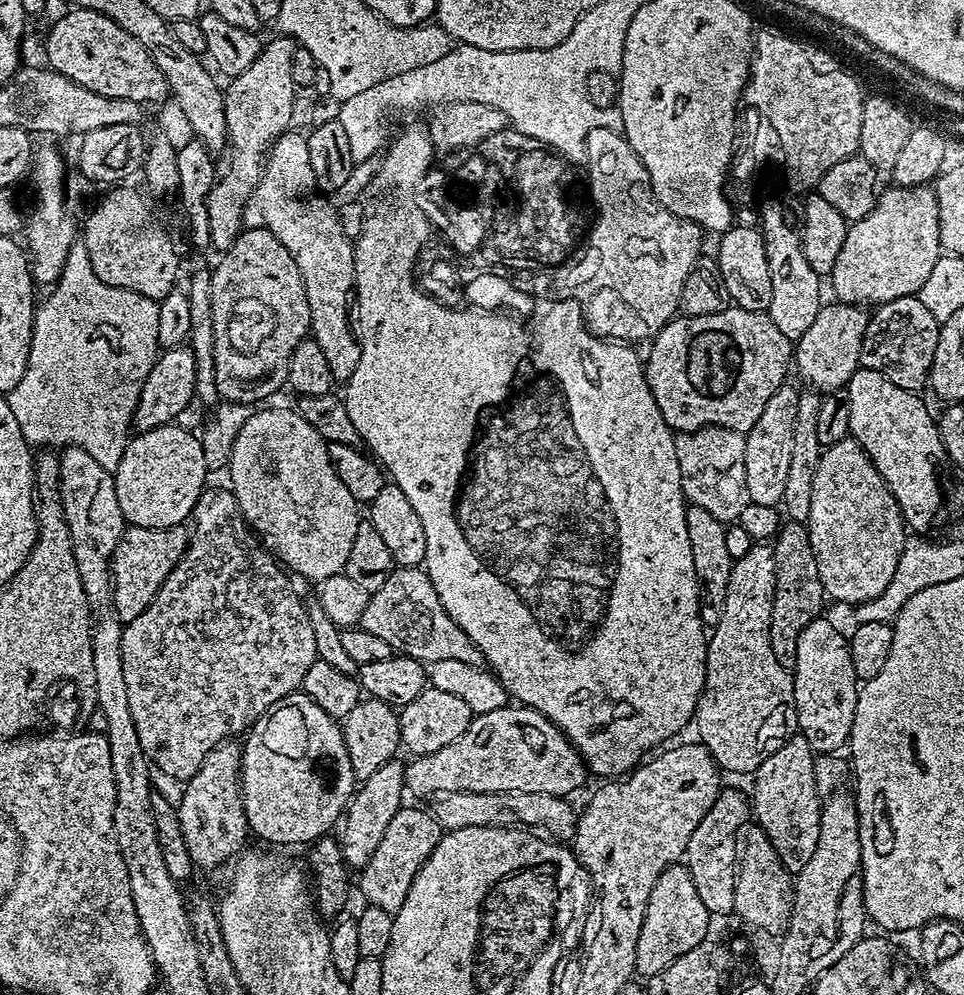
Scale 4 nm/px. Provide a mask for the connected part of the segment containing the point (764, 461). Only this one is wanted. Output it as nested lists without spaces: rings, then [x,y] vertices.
[[[785,386],[766,402],[766,410],[745,435],[746,490],[751,503],[776,508],[784,499],[786,473],[790,471],[790,449],[794,446],[794,418],[798,418],[800,392]]]

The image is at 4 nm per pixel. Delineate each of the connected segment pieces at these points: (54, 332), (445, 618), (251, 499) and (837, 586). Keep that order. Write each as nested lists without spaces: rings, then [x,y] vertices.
[[[82,250],[69,254],[64,273],[49,292],[32,317],[28,369],[16,389],[7,393],[10,410],[14,410],[29,445],[52,446],[55,440],[68,440],[64,442],[86,450],[102,470],[115,474],[130,439],[132,415],[161,351],[159,303],[130,290],[106,286],[96,277],[90,258]]]
[[[420,566],[393,567],[390,578],[386,578],[380,589],[369,595],[359,627],[390,642],[393,653],[414,658],[425,666],[448,659],[470,662],[470,666],[475,668],[483,668],[486,664],[484,653],[470,642],[466,630],[446,614],[446,606],[442,606],[438,590],[434,590],[427,571]]]
[[[263,408],[249,417],[227,453],[227,483],[238,502],[240,514],[263,537],[268,551],[289,573],[297,572],[302,579],[313,582],[339,576],[346,566],[346,558],[350,558],[354,536],[362,523],[361,505],[354,494],[342,486],[342,478],[338,478],[328,453],[328,441],[318,434],[318,430],[314,430],[314,426],[310,426],[310,422],[306,422],[306,418],[300,416],[299,411]]]
[[[854,439],[834,442],[820,453],[818,471],[814,474],[814,491],[810,494],[810,518],[807,520],[810,546],[818,558],[825,597],[829,601],[855,606],[865,604],[894,578],[898,558],[906,543],[904,515],[882,474]]]

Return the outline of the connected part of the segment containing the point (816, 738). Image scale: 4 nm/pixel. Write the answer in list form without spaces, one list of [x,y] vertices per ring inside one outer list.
[[[818,618],[802,630],[798,638],[798,658],[796,667],[791,669],[794,682],[794,702],[796,703],[796,726],[799,735],[810,742],[813,753],[836,754],[840,747],[847,745],[852,739],[852,727],[854,726],[854,714],[856,713],[856,694],[858,681],[854,674],[854,662],[850,658],[848,649],[848,636],[840,633],[830,621]]]

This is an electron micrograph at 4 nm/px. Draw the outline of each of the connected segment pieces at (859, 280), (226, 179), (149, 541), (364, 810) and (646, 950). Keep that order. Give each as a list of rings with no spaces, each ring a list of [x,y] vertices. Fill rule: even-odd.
[[[891,187],[877,195],[874,210],[866,218],[848,225],[846,242],[830,266],[839,303],[887,306],[904,296],[915,296],[942,255],[935,187]]]
[[[280,34],[277,37],[269,44],[267,41],[252,65],[242,70],[242,74],[231,77],[224,88],[224,109],[232,157],[228,160],[228,173],[225,176],[223,173],[215,181],[207,196],[211,247],[220,254],[232,247],[245,227],[244,207],[253,203],[272,141],[293,127],[292,115],[296,112],[298,95],[294,82],[294,54],[298,45],[288,35]]]
[[[129,527],[113,557],[113,607],[121,621],[138,618],[158,594],[161,586],[184,557],[190,532],[187,527],[133,528]]]
[[[400,758],[386,762],[386,766],[380,767],[375,774],[370,774],[370,778],[366,778],[357,787],[352,799],[349,800],[346,815],[342,820],[344,836],[342,835],[341,845],[344,861],[349,869],[359,870],[370,862],[374,850],[378,850],[378,842],[382,842],[382,834],[386,834],[386,826],[390,826],[394,814],[398,814],[398,810],[405,803],[405,767],[405,761],[400,761]]]
[[[683,863],[671,864],[666,871],[654,882],[654,890],[650,890],[650,902],[646,906],[646,918],[642,922],[642,934],[638,934],[638,946],[636,947],[636,972],[644,975],[644,978],[657,976],[674,958],[682,958],[686,950],[694,950],[704,940],[709,939],[708,920],[710,913],[706,910],[702,898],[698,898],[698,889],[694,886],[694,878],[690,878],[687,867]]]

